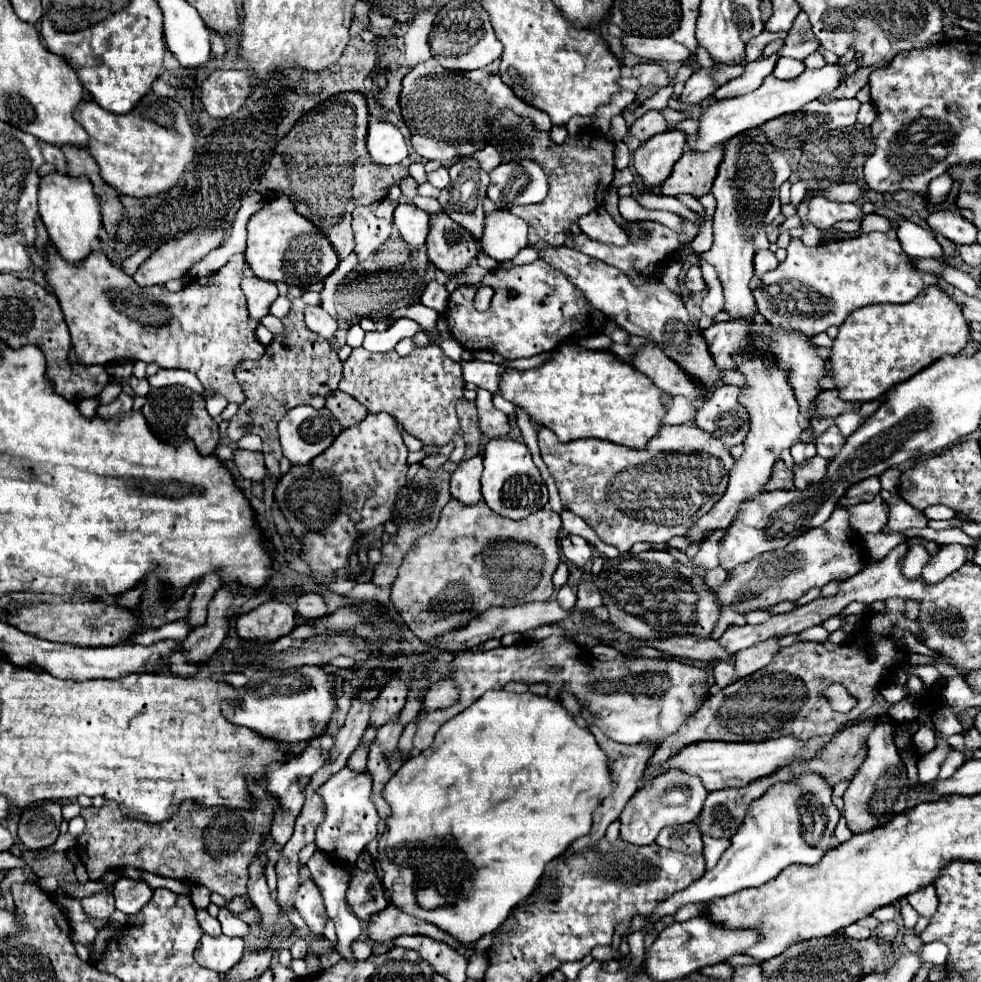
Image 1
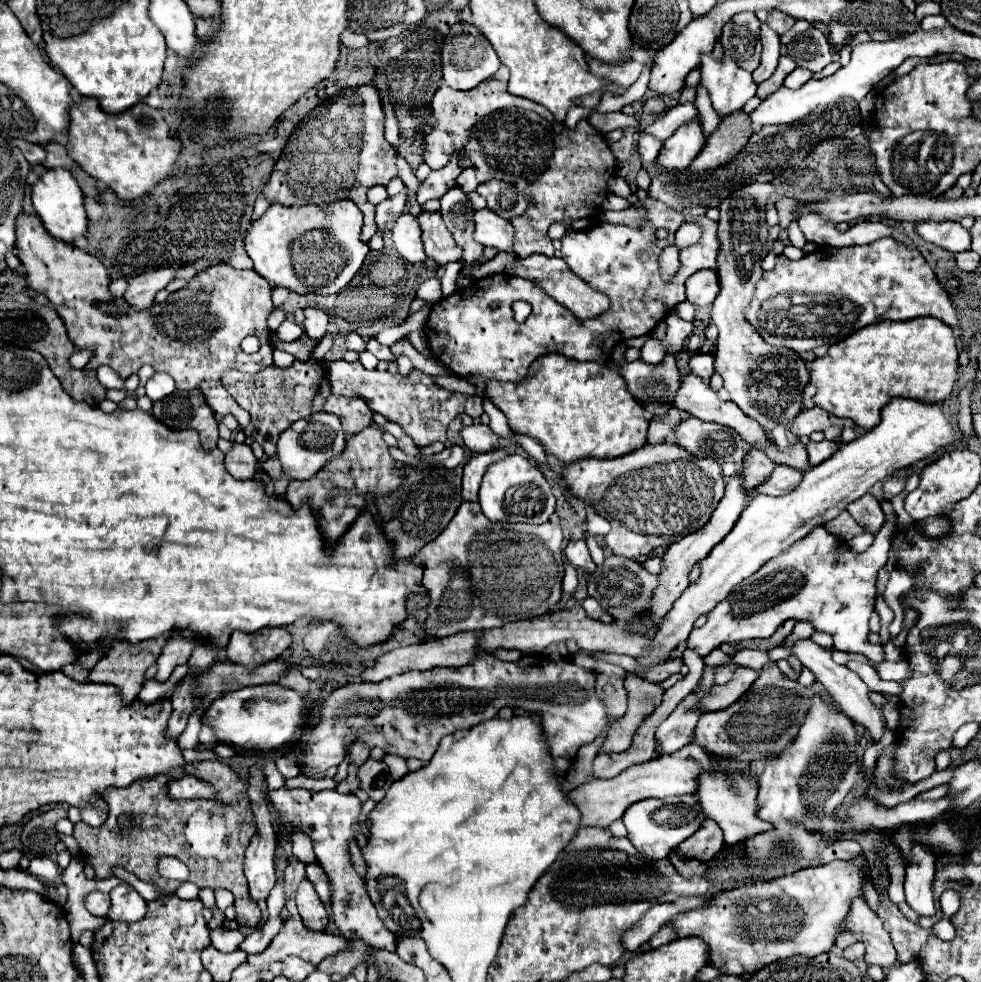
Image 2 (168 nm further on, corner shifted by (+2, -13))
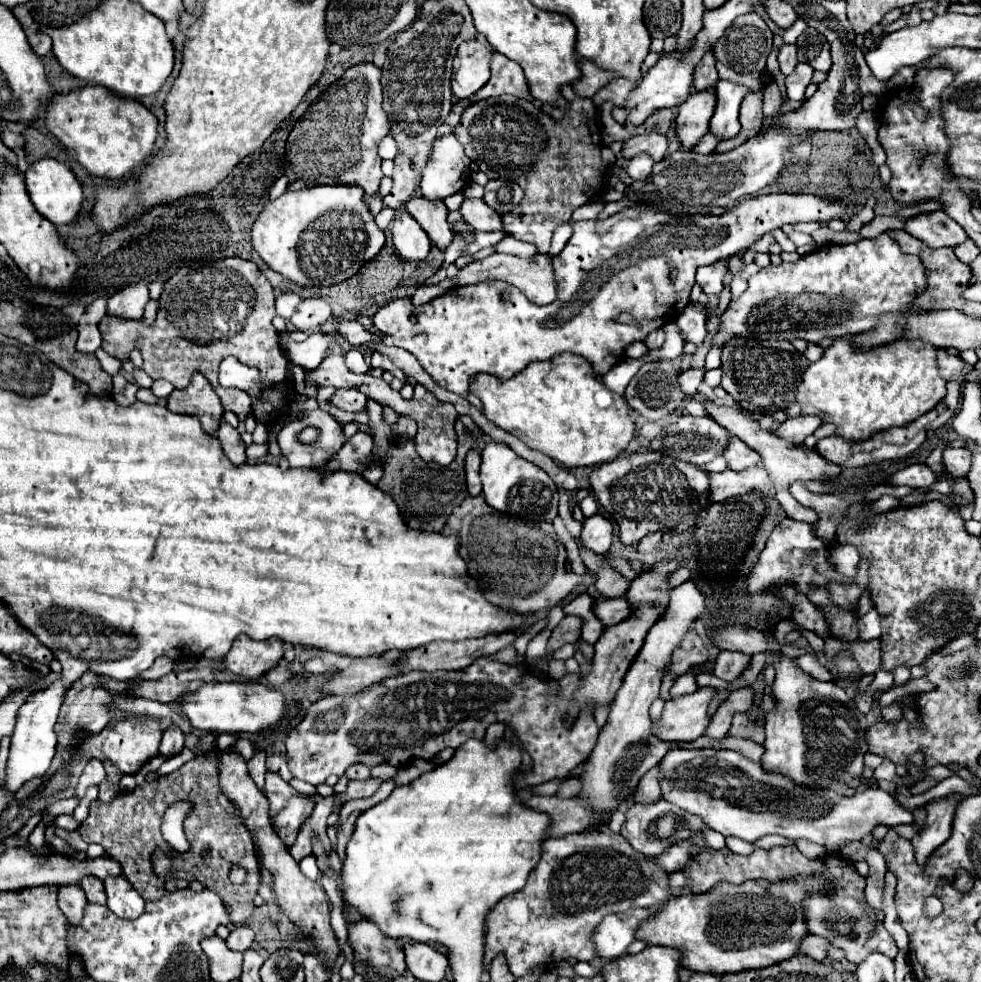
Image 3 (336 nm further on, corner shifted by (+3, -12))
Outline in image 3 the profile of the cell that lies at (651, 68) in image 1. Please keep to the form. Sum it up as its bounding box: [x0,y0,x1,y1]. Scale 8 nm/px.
[644,109,672,135]

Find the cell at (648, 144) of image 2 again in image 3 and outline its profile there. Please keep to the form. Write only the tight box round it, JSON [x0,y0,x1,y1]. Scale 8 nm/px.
[626,153,654,181]

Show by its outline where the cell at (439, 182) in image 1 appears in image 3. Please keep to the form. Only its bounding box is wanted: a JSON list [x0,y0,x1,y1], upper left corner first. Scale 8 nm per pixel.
[378,135,396,159]

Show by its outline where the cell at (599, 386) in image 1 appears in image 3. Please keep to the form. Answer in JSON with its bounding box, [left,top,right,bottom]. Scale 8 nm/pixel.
[470,353,636,469]

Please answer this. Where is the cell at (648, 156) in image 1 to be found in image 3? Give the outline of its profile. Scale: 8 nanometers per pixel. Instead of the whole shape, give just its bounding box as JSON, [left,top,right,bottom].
[676,89,714,149]

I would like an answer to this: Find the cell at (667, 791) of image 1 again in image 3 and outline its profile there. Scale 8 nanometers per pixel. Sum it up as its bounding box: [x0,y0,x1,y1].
[622,799,704,857]

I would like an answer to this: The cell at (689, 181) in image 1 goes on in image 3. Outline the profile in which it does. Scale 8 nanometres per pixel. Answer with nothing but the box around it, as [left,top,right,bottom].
[716,91,764,151]

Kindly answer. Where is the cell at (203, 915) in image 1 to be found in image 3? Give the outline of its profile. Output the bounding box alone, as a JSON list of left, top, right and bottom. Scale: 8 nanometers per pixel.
[226,927,254,953]

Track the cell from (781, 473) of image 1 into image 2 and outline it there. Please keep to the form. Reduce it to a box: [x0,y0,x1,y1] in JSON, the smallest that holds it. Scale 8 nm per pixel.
[743,450,777,490]

